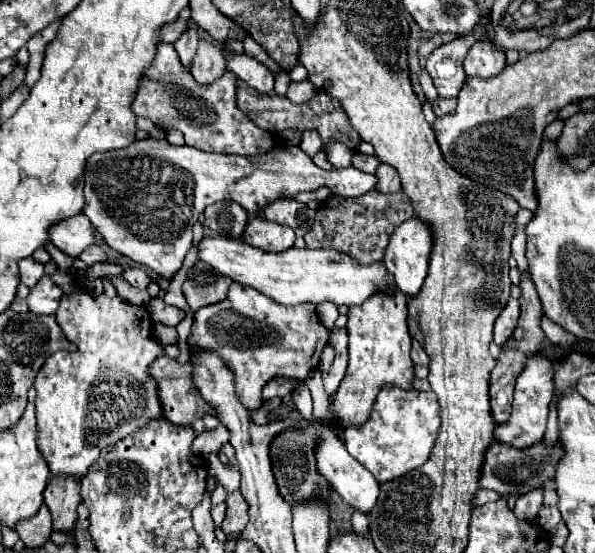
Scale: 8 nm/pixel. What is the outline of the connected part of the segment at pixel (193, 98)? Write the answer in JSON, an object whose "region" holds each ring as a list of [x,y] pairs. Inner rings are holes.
{"region":[[[161,43],[153,65],[145,71],[137,97],[133,101],[133,111],[139,117],[153,121],[157,127],[169,131],[177,129],[185,135],[185,143],[205,153],[239,153],[255,155],[263,153],[263,145],[275,145],[275,139],[251,123],[235,105],[235,75],[225,71],[225,75],[213,85],[197,85],[191,73],[181,65],[173,45]]]}

